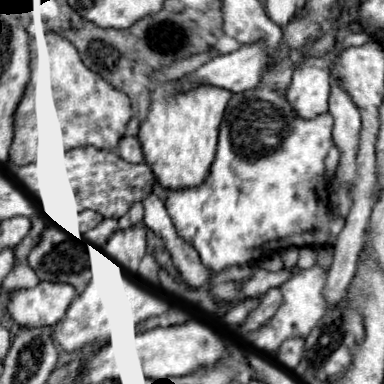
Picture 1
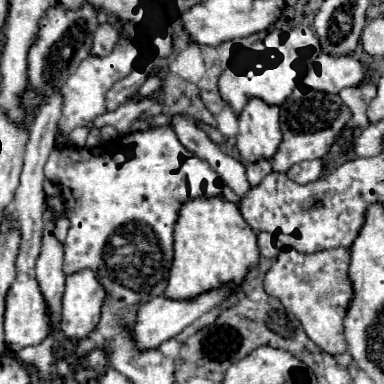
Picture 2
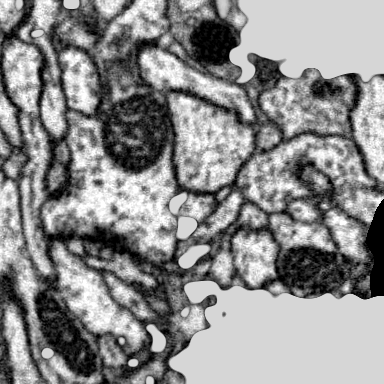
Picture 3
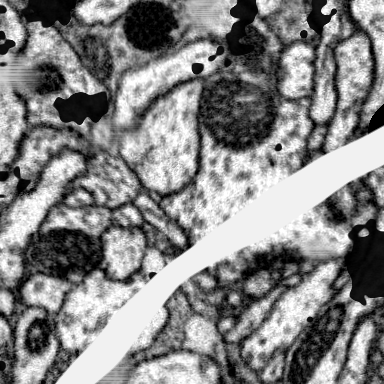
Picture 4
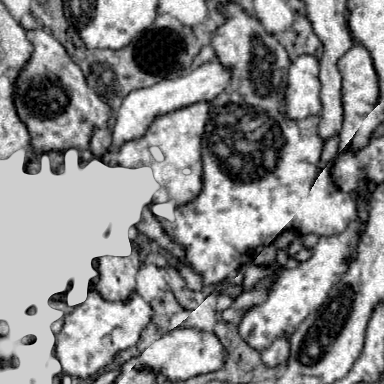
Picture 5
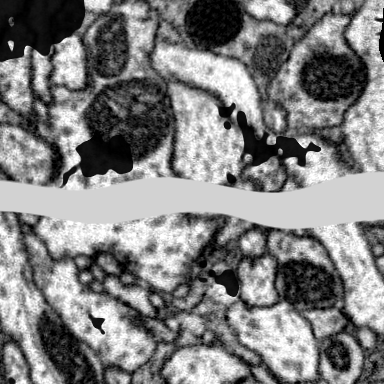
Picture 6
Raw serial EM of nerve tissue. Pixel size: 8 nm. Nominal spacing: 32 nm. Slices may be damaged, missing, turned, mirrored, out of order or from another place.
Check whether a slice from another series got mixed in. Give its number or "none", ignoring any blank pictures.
none

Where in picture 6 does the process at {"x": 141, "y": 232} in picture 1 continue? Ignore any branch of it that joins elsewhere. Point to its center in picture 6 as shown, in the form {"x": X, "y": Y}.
{"x": 257, "y": 274}

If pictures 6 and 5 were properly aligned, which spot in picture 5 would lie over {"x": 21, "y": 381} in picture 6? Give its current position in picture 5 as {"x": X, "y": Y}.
{"x": 372, "y": 349}

